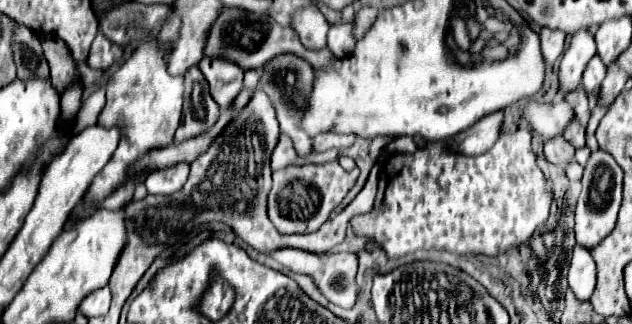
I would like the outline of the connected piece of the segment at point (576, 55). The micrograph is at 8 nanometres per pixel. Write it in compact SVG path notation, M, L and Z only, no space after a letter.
M578 30L572 36L572 42L560 62L560 88L556 94L558 98L564 98L578 88L582 72L586 70L586 64L594 54L596 54L594 36L588 30Z

